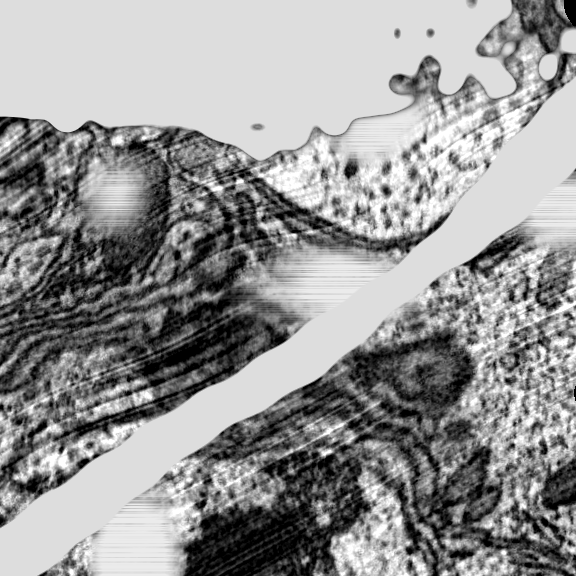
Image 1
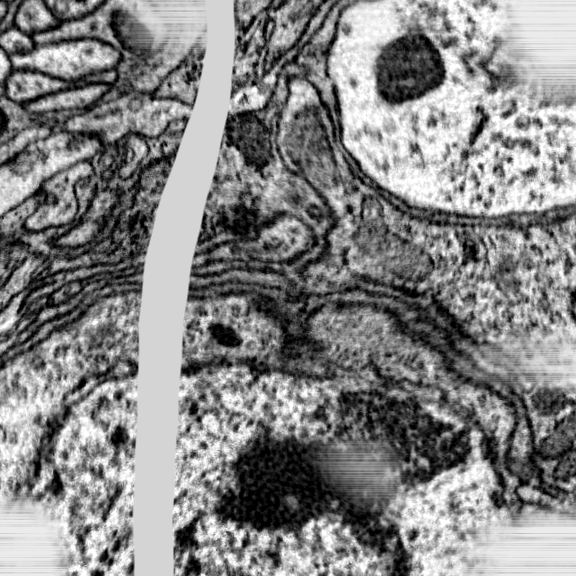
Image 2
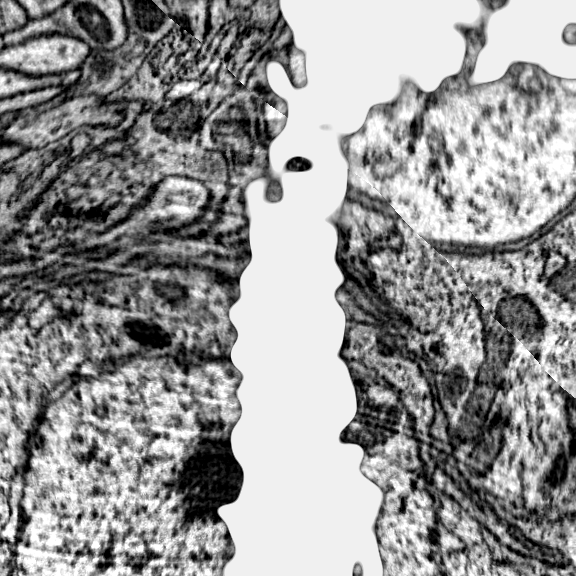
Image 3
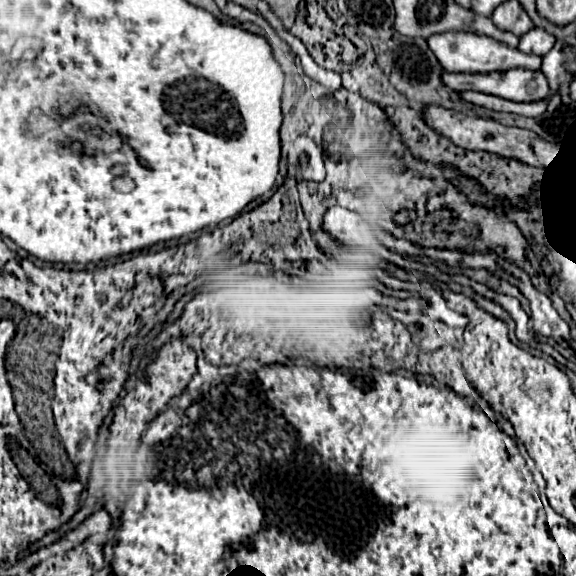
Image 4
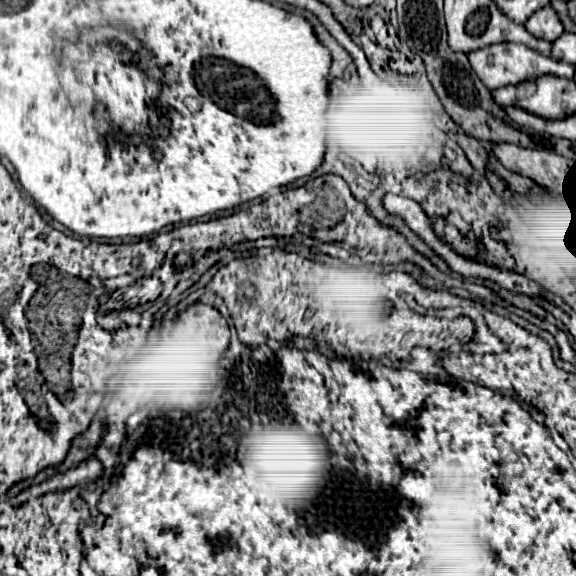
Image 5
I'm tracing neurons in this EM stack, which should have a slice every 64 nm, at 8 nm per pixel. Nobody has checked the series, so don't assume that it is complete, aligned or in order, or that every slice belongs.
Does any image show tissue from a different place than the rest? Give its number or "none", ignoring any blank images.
none

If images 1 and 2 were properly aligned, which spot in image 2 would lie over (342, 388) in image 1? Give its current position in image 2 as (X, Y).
(424, 342)

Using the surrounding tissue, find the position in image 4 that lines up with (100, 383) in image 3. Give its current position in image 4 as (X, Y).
(436, 406)

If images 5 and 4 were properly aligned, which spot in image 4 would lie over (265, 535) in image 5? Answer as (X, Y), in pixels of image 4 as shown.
(259, 548)

